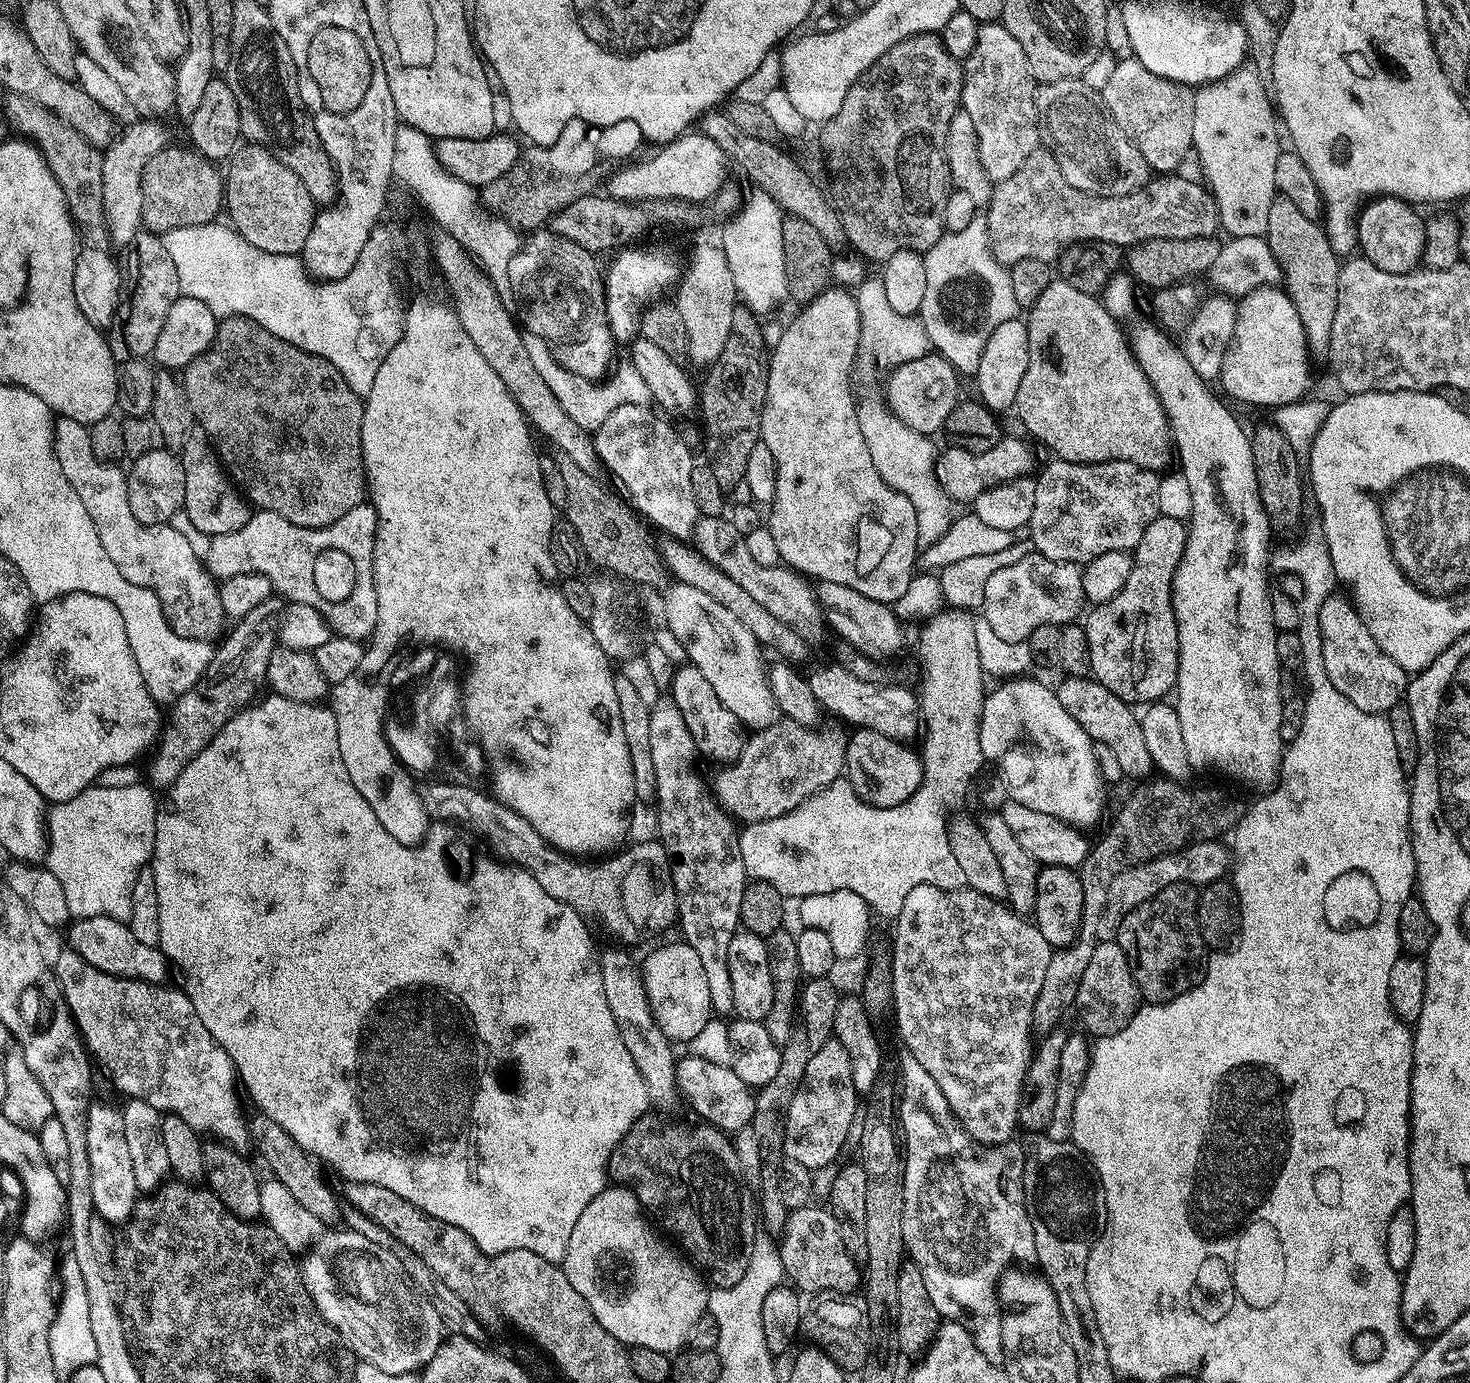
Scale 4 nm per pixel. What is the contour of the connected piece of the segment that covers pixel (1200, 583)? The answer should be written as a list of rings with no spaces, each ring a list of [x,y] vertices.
[[[1144,330],[1138,333],[1130,349],[1142,374],[1146,374],[1152,383],[1162,410],[1168,415],[1174,456],[1180,459],[1178,470],[1186,478],[1186,486],[1190,486],[1192,514],[1188,545],[1172,583],[1180,651],[1174,707],[1178,722],[1182,722],[1186,758],[1193,769],[1217,768],[1252,788],[1271,790],[1280,779],[1282,745],[1278,726],[1282,723],[1284,700],[1280,695],[1282,669],[1278,662],[1277,630],[1268,597],[1268,538],[1272,532],[1258,498],[1252,441],[1249,433],[1244,433],[1243,426],[1236,421],[1235,414],[1208,389],[1211,387],[1201,376],[1194,374],[1183,351],[1172,350],[1164,340],[1166,338],[1156,332]]]

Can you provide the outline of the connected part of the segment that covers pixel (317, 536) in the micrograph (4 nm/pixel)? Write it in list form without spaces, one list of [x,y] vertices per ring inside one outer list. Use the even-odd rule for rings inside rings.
[[[370,502],[354,506],[350,514],[344,514],[342,518],[338,518],[338,522],[325,528],[294,526],[278,514],[256,510],[246,526],[242,526],[242,530],[211,537],[206,567],[213,577],[220,580],[230,578],[235,572],[262,574],[270,578],[273,589],[285,601],[314,606],[314,610],[322,613],[337,635],[364,642],[371,637],[378,622],[378,594],[374,590],[372,563],[379,521],[376,507]],[[326,550],[342,550],[350,558],[350,562],[354,562],[354,590],[350,590],[350,598],[342,602],[324,600],[314,586],[314,558],[318,558],[318,554]]]

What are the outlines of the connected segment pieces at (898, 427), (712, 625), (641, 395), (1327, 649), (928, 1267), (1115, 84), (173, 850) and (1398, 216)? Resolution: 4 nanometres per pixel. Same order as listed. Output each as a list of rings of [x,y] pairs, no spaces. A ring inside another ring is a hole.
[[[869,275],[854,288],[854,295],[860,319],[854,369],[858,430],[862,430],[866,450],[870,450],[874,470],[878,470],[878,474],[882,474],[882,478],[894,490],[910,498],[910,506],[914,506],[914,518],[918,518],[918,542],[921,546],[927,546],[936,542],[952,525],[954,501],[945,495],[936,481],[934,463],[938,447],[936,448],[935,439],[922,435],[918,430],[910,430],[906,422],[892,413],[876,360],[880,364],[892,364],[891,366],[923,361],[930,352],[928,335],[916,316],[902,316],[890,310],[890,304],[886,302],[884,282],[879,275]]]
[[[679,582],[673,585],[664,600],[663,623],[678,638],[691,664],[702,670],[702,678],[710,682],[714,694],[718,694],[718,702],[722,702],[745,729],[759,730],[775,724],[782,715],[771,693],[770,668],[764,665],[765,653],[754,634],[746,630],[722,602],[714,602],[714,598],[702,594],[702,590],[694,590],[694,586]]]
[[[527,331],[522,334],[522,338],[530,362],[534,365],[534,370],[542,377],[550,392],[554,394],[559,406],[566,411],[569,419],[580,429],[595,432],[600,428],[602,422],[622,405],[642,406],[643,408],[653,405],[653,395],[650,393],[647,383],[643,381],[642,374],[638,373],[631,362],[624,362],[616,370],[614,368],[606,379],[594,383],[562,367],[553,355],[552,349],[538,335]]]
[[[1334,594],[1326,598],[1326,602],[1322,602],[1322,610],[1318,612],[1326,674],[1330,674],[1330,682],[1334,682],[1336,689],[1346,698],[1350,698],[1350,702],[1354,702],[1358,710],[1387,714],[1394,705],[1405,699],[1410,679],[1409,673],[1404,672],[1402,666],[1398,666],[1398,662],[1394,662],[1394,658],[1390,658],[1390,654],[1386,654],[1382,646],[1378,646],[1378,642],[1374,642],[1374,637],[1370,634],[1370,630],[1366,630],[1366,622],[1362,622],[1356,605],[1347,595],[1340,595]]]
[[[901,1051],[900,1056],[900,1080],[904,1083],[904,1093],[898,1096],[898,1111],[900,1113],[900,1127],[904,1137],[904,1209],[902,1210],[902,1234],[904,1235],[904,1246],[911,1263],[922,1270],[922,1279],[926,1282],[926,1290],[930,1293],[930,1302],[934,1302],[934,1310],[938,1310],[941,1317],[948,1322],[959,1322],[968,1329],[968,1333],[974,1338],[976,1345],[989,1362],[998,1365],[1005,1363],[1004,1342],[1002,1340],[1002,1328],[1004,1326],[1005,1313],[1000,1312],[1002,1307],[1002,1296],[998,1289],[1002,1284],[1002,1277],[1013,1267],[1015,1260],[1035,1261],[1034,1250],[1034,1226],[1030,1222],[1030,1214],[1024,1197],[1024,1158],[1026,1155],[1025,1145],[1009,1142],[1007,1144],[980,1144],[974,1137],[964,1129],[950,1106],[946,1102],[946,1094],[930,1078],[929,1072],[907,1052]]]
[[[1135,58],[1117,59],[1114,66],[1114,74],[1107,79],[1102,91],[1104,107],[1108,109],[1108,115],[1122,131],[1134,142],[1138,154],[1148,164],[1149,169],[1156,174],[1172,174],[1184,160],[1184,155],[1191,153],[1191,119],[1194,113],[1193,89],[1188,86],[1173,84],[1167,80],[1161,80],[1159,76],[1152,76]]]
[[[268,694],[268,697],[266,697],[266,698],[265,698],[265,700],[263,700],[263,698],[260,698],[260,699],[257,699],[257,700],[256,700],[256,701],[255,701],[255,702],[253,702],[253,703],[251,703],[251,704],[249,704],[249,705],[248,705],[248,707],[247,707],[247,708],[243,708],[243,709],[242,709],[242,710],[241,710],[241,712],[236,712],[236,713],[235,713],[235,714],[234,714],[234,718],[230,718],[230,719],[229,719],[229,720],[228,720],[228,721],[227,721],[227,722],[226,722],[226,726],[222,726],[222,730],[218,730],[218,734],[217,734],[217,735],[216,735],[216,737],[215,737],[215,738],[213,738],[213,739],[212,739],[212,740],[211,740],[211,742],[209,742],[209,744],[208,744],[208,745],[206,745],[206,746],[205,746],[205,747],[204,747],[204,748],[203,748],[203,750],[201,750],[201,751],[200,751],[200,753],[199,753],[199,754],[198,754],[198,755],[196,755],[196,756],[195,756],[195,757],[194,757],[194,758],[193,758],[193,760],[192,760],[192,761],[191,761],[191,762],[190,762],[190,763],[188,763],[188,765],[187,765],[187,766],[186,766],[186,770],[182,770],[182,774],[178,774],[178,778],[177,778],[177,779],[176,779],[176,780],[175,780],[175,782],[173,782],[173,783],[172,783],[172,786],[171,786],[171,788],[169,788],[169,789],[167,789],[167,792],[166,792],[166,796],[168,796],[168,800],[169,800],[169,804],[168,804],[168,805],[166,805],[166,806],[165,806],[165,808],[164,808],[164,809],[162,809],[162,810],[161,810],[161,812],[160,812],[160,813],[158,813],[158,814],[157,814],[157,816],[156,816],[156,800],[155,800],[155,798],[154,798],[154,797],[152,797],[152,795],[154,795],[154,794],[153,794],[153,791],[152,791],[152,790],[151,790],[151,789],[150,789],[150,788],[149,788],[149,787],[148,787],[148,786],[147,786],[147,785],[146,785],[146,784],[145,784],[145,783],[142,783],[142,782],[141,782],[141,784],[104,784],[104,783],[105,783],[105,782],[97,782],[97,783],[95,783],[95,784],[93,784],[93,785],[92,785],[92,787],[91,787],[91,788],[87,788],[87,789],[86,789],[86,790],[82,790],[82,791],[81,791],[81,792],[79,792],[79,793],[78,793],[78,794],[74,794],[74,798],[70,798],[70,799],[69,799],[69,800],[67,800],[67,801],[66,801],[66,802],[62,802],[62,803],[61,803],[61,804],[52,804],[52,805],[51,805],[51,807],[49,807],[49,808],[48,808],[48,809],[47,809],[47,812],[46,812],[46,867],[47,867],[47,868],[48,868],[48,869],[50,869],[50,870],[51,870],[51,872],[52,872],[52,873],[53,873],[53,874],[54,874],[54,878],[58,878],[58,883],[60,883],[60,884],[61,884],[61,886],[62,886],[62,890],[63,890],[63,891],[64,891],[64,893],[66,893],[66,902],[67,902],[67,903],[68,903],[68,905],[69,905],[69,906],[70,906],[70,917],[72,917],[72,918],[79,918],[79,917],[81,917],[81,916],[109,916],[109,917],[110,917],[110,918],[114,918],[114,919],[115,919],[115,920],[122,920],[122,921],[125,921],[125,922],[126,922],[126,921],[128,921],[128,919],[129,919],[129,918],[130,918],[130,894],[131,894],[131,893],[132,893],[132,891],[133,891],[133,890],[134,890],[134,878],[138,878],[138,874],[139,874],[139,873],[140,873],[140,871],[141,871],[141,870],[143,870],[143,868],[145,868],[145,867],[146,867],[146,865],[147,865],[147,864],[148,864],[148,863],[149,863],[149,861],[148,861],[148,859],[150,859],[150,858],[151,858],[151,856],[152,856],[152,861],[150,861],[150,867],[151,867],[151,869],[152,869],[152,873],[153,873],[153,874],[154,874],[154,886],[158,886],[158,898],[159,898],[159,899],[160,899],[160,901],[159,901],[159,902],[158,902],[158,934],[159,934],[159,935],[160,935],[160,942],[159,942],[159,945],[158,945],[158,947],[159,947],[159,949],[160,949],[160,951],[161,951],[161,952],[163,952],[163,953],[164,953],[164,957],[165,957],[165,959],[167,959],[167,960],[168,960],[168,962],[169,962],[169,965],[171,965],[171,967],[172,967],[172,968],[173,968],[173,969],[175,969],[175,971],[176,971],[176,968],[177,968],[177,970],[178,970],[178,971],[180,971],[180,972],[181,972],[181,974],[182,974],[182,975],[184,975],[184,984],[183,984],[183,983],[182,983],[182,991],[183,991],[183,992],[185,992],[185,993],[186,993],[186,995],[188,995],[188,996],[191,996],[191,997],[192,997],[192,1001],[193,1001],[193,1002],[194,1002],[194,1010],[198,1010],[198,1018],[202,1018],[202,1026],[206,1026],[206,1030],[210,1030],[210,1034],[211,1034],[211,1035],[212,1035],[212,1037],[214,1037],[214,1038],[215,1038],[215,1040],[216,1040],[216,1041],[217,1041],[217,1042],[218,1042],[218,1046],[222,1046],[222,1050],[226,1050],[226,1054],[227,1054],[227,1055],[228,1055],[228,1057],[229,1057],[229,1058],[230,1058],[230,1059],[231,1059],[231,1060],[232,1060],[232,1067],[233,1067],[233,1068],[235,1068],[235,1069],[237,1069],[237,1070],[238,1070],[238,1078],[239,1078],[239,1081],[240,1081],[240,1082],[241,1082],[241,1083],[242,1083],[242,1084],[243,1084],[243,1082],[244,1082],[244,1083],[246,1083],[246,1084],[248,1084],[248,1096],[249,1096],[249,1098],[250,1098],[250,1099],[252,1099],[252,1100],[253,1100],[253,1102],[254,1102],[254,1103],[256,1103],[256,1104],[257,1104],[257,1106],[258,1106],[258,1107],[260,1107],[260,1108],[257,1108],[257,1109],[260,1109],[260,1110],[261,1110],[261,1111],[262,1111],[262,1112],[263,1112],[263,1115],[265,1115],[265,1116],[269,1116],[269,1117],[271,1117],[271,1119],[272,1119],[272,1120],[273,1120],[273,1121],[274,1121],[274,1122],[278,1122],[278,1124],[279,1124],[279,1125],[280,1125],[280,1126],[282,1126],[282,1130],[286,1130],[286,1134],[290,1134],[290,1138],[294,1138],[294,1139],[295,1139],[295,1141],[296,1141],[296,1142],[298,1142],[298,1146],[302,1146],[302,1150],[303,1150],[303,1151],[304,1151],[304,1152],[306,1152],[306,1153],[308,1153],[308,1155],[309,1155],[309,1156],[311,1156],[311,1157],[313,1157],[313,1158],[315,1158],[315,1159],[316,1159],[316,1160],[317,1160],[317,1161],[320,1161],[320,1162],[323,1162],[323,1163],[324,1163],[324,1164],[325,1164],[325,1165],[327,1165],[327,1164],[326,1164],[326,1163],[328,1163],[328,1164],[329,1164],[329,1166],[330,1166],[330,1167],[332,1167],[332,1168],[333,1168],[333,1170],[334,1170],[334,1171],[336,1171],[336,1172],[344,1172],[344,1174],[342,1174],[342,1176],[343,1176],[343,1179],[344,1179],[344,1180],[355,1180],[355,1181],[356,1181],[356,1182],[366,1182],[366,1181],[367,1181],[367,1180],[374,1180],[374,1181],[376,1181],[376,1184],[377,1184],[377,1185],[378,1185],[378,1186],[386,1186],[386,1187],[387,1187],[387,1188],[392,1188],[392,1189],[393,1189],[393,1190],[394,1190],[394,1194],[398,1194],[398,1198],[404,1198],[404,1199],[405,1199],[405,1200],[406,1200],[406,1202],[410,1202],[410,1203],[411,1203],[411,1204],[412,1204],[412,1205],[414,1205],[414,1206],[415,1206],[415,1207],[416,1207],[416,1208],[417,1208],[417,1209],[418,1209],[418,1210],[422,1210],[422,1211],[423,1211],[423,1212],[425,1212],[425,1213],[426,1213],[426,1214],[427,1214],[427,1215],[428,1215],[428,1216],[433,1216],[433,1218],[434,1218],[434,1219],[436,1219],[436,1220],[441,1220],[441,1221],[442,1221],[442,1222],[446,1222],[446,1223],[447,1223],[447,1224],[449,1224],[449,1225],[450,1225],[450,1226],[456,1226],[456,1227],[458,1227],[458,1228],[461,1228],[461,1230],[463,1230],[463,1231],[464,1231],[464,1232],[465,1232],[465,1233],[466,1233],[466,1234],[470,1234],[470,1238],[474,1238],[474,1242],[475,1242],[475,1243],[476,1243],[476,1245],[478,1245],[478,1246],[479,1246],[479,1247],[480,1247],[480,1249],[482,1249],[482,1250],[483,1250],[483,1251],[484,1251],[484,1252],[485,1252],[485,1253],[486,1253],[486,1255],[487,1255],[487,1256],[497,1256],[497,1255],[498,1255],[498,1254],[502,1254],[502,1253],[503,1253],[503,1252],[505,1252],[505,1251],[506,1251],[506,1250],[534,1250],[534,1254],[538,1254],[538,1255],[539,1255],[539,1256],[541,1256],[541,1257],[542,1257],[542,1258],[546,1258],[546,1259],[547,1259],[547,1260],[550,1260],[550,1261],[553,1261],[553,1262],[560,1262],[560,1261],[563,1261],[563,1259],[564,1259],[564,1255],[565,1255],[565,1254],[566,1254],[566,1246],[567,1246],[567,1245],[568,1245],[568,1243],[569,1243],[569,1242],[570,1242],[570,1233],[572,1233],[572,1232],[573,1232],[573,1231],[574,1231],[574,1226],[575,1226],[575,1225],[576,1225],[576,1224],[577,1224],[577,1222],[578,1222],[578,1218],[579,1218],[579,1216],[581,1216],[581,1215],[582,1215],[582,1210],[586,1210],[586,1206],[590,1206],[590,1205],[591,1205],[591,1204],[592,1204],[592,1197],[593,1197],[593,1196],[596,1196],[596,1195],[597,1195],[597,1194],[598,1194],[598,1193],[599,1193],[599,1192],[600,1192],[600,1191],[601,1191],[601,1190],[602,1190],[602,1189],[604,1189],[604,1188],[605,1188],[605,1186],[606,1186],[606,1177],[607,1177],[607,1175],[608,1175],[608,1159],[609,1159],[609,1158],[610,1158],[610,1154],[611,1154],[611,1153],[612,1153],[612,1151],[613,1151],[613,1150],[614,1150],[614,1146],[618,1146],[618,1142],[619,1142],[619,1141],[620,1141],[620,1140],[621,1140],[621,1139],[622,1139],[622,1138],[623,1138],[623,1137],[624,1137],[624,1135],[625,1135],[625,1134],[626,1134],[626,1130],[630,1130],[630,1126],[634,1126],[634,1122],[638,1122],[638,1118],[642,1118],[642,1117],[643,1117],[643,1116],[644,1116],[644,1113],[645,1113],[645,1112],[647,1112],[647,1111],[649,1111],[649,1108],[650,1108],[650,1097],[649,1097],[649,1094],[648,1094],[648,1086],[647,1086],[647,1084],[646,1084],[646,1082],[645,1082],[645,1081],[644,1081],[644,1075],[642,1075],[642,1073],[641,1073],[641,1072],[640,1072],[640,1071],[639,1071],[639,1070],[638,1070],[638,1066],[636,1066],[636,1065],[635,1065],[635,1064],[634,1064],[634,1058],[632,1058],[632,1057],[631,1057],[631,1056],[630,1056],[630,1050],[628,1050],[628,1049],[627,1049],[627,1048],[626,1048],[626,1042],[622,1042],[622,1034],[621,1034],[621,1033],[620,1033],[620,1031],[619,1031],[619,1030],[618,1030],[618,1026],[617,1026],[617,1025],[616,1025],[616,1022],[615,1022],[615,1020],[614,1020],[614,1014],[612,1014],[612,1013],[611,1013],[611,1012],[610,1012],[610,1005],[609,1005],[609,1003],[607,1003],[607,1002],[606,1002],[606,990],[602,990],[602,974],[601,974],[601,973],[600,973],[600,962],[599,962],[599,959],[598,959],[598,948],[595,948],[595,946],[594,946],[594,945],[592,945],[592,936],[591,936],[591,934],[590,934],[590,933],[588,933],[588,928],[587,928],[587,926],[586,926],[586,925],[584,925],[584,920],[585,920],[585,917],[584,917],[584,916],[583,916],[583,915],[581,915],[581,913],[579,913],[579,912],[577,912],[577,911],[576,911],[576,909],[575,909],[575,908],[572,908],[572,907],[571,907],[571,906],[570,906],[570,905],[568,905],[568,904],[567,904],[567,903],[566,903],[566,902],[562,902],[562,901],[561,901],[561,900],[559,900],[559,899],[558,899],[558,898],[550,898],[550,894],[546,894],[546,890],[542,890],[542,886],[538,886],[538,882],[534,882],[534,878],[533,878],[533,877],[532,877],[532,875],[531,875],[531,874],[530,874],[530,873],[528,873],[528,872],[526,872],[526,871],[524,871],[524,869],[523,869],[523,868],[517,868],[517,867],[515,867],[515,866],[505,866],[505,865],[504,865],[504,864],[503,864],[503,863],[500,863],[500,862],[497,862],[497,861],[496,861],[496,860],[495,860],[495,859],[492,859],[492,860],[493,860],[493,861],[492,861],[492,860],[480,860],[480,861],[478,861],[478,862],[477,862],[477,864],[475,864],[475,862],[474,862],[474,861],[472,861],[472,860],[471,860],[471,858],[470,858],[470,857],[468,857],[468,856],[467,856],[467,854],[466,854],[466,853],[464,853],[464,852],[463,852],[463,850],[462,850],[462,849],[460,849],[460,848],[459,848],[459,846],[458,846],[458,845],[456,845],[456,844],[455,844],[455,842],[454,842],[454,841],[452,841],[452,840],[451,840],[451,838],[450,838],[450,837],[448,837],[448,836],[438,836],[438,837],[436,837],[436,836],[432,836],[432,834],[428,834],[428,835],[425,835],[425,837],[424,837],[424,839],[423,839],[423,840],[421,840],[421,841],[419,841],[419,843],[417,843],[417,844],[416,844],[416,845],[415,845],[415,846],[409,846],[409,845],[408,845],[408,844],[407,844],[407,843],[404,843],[404,842],[401,842],[401,841],[399,841],[399,840],[395,840],[395,839],[394,839],[394,838],[392,838],[392,837],[391,837],[391,836],[390,836],[390,834],[386,834],[386,833],[385,833],[385,832],[384,832],[384,826],[383,826],[383,823],[382,823],[382,820],[381,820],[381,817],[379,817],[379,818],[378,818],[378,817],[376,817],[376,812],[377,812],[377,809],[376,809],[376,808],[375,808],[375,807],[373,807],[373,805],[372,805],[372,804],[371,804],[371,803],[370,803],[370,801],[369,801],[369,800],[367,800],[367,799],[366,799],[366,798],[362,798],[362,794],[358,794],[358,790],[354,790],[354,782],[350,782],[350,772],[349,772],[349,771],[348,771],[348,765],[347,765],[347,764],[344,764],[344,763],[343,763],[343,762],[342,762],[342,754],[338,754],[338,726],[337,726],[337,725],[336,725],[336,723],[335,723],[335,722],[334,722],[334,714],[333,714],[333,713],[332,713],[332,709],[331,709],[331,707],[328,707],[328,706],[321,706],[321,705],[320,705],[320,704],[303,704],[303,703],[302,703],[302,702],[290,702],[290,698],[282,698],[282,697],[281,697],[281,696],[277,696],[277,695],[275,695],[275,694]],[[476,1028],[492,1028],[492,1044],[493,1044],[493,1048],[492,1048],[492,1052],[493,1052],[493,1054],[494,1054],[494,1056],[493,1056],[493,1057],[496,1057],[496,1058],[516,1058],[516,1059],[518,1059],[518,1060],[520,1060],[520,1062],[521,1062],[521,1064],[522,1064],[522,1071],[523,1071],[523,1075],[524,1075],[524,1078],[523,1078],[523,1085],[522,1085],[522,1092],[521,1092],[521,1093],[518,1093],[518,1094],[510,1094],[510,1093],[507,1093],[507,1092],[506,1092],[506,1090],[502,1090],[502,1089],[501,1089],[501,1087],[500,1087],[500,1086],[498,1086],[498,1078],[496,1078],[496,1077],[495,1077],[495,1076],[494,1076],[494,1070],[493,1070],[493,1069],[492,1069],[492,1065],[493,1065],[493,1061],[492,1061],[492,1060],[491,1060],[491,1059],[489,1059],[489,1060],[488,1060],[488,1044],[487,1044],[487,1042],[486,1042],[486,1041],[484,1041],[484,1040],[483,1040],[483,1038],[482,1038],[482,1037],[480,1037],[480,1036],[479,1036],[479,1034],[478,1034],[478,1033],[477,1033],[477,1032],[476,1032]]]
[[[1377,196],[1369,199],[1360,208],[1356,217],[1356,242],[1363,259],[1374,262],[1378,270],[1386,270],[1386,274],[1406,274],[1417,271],[1424,259],[1424,226],[1425,217],[1420,217],[1415,207],[1406,200],[1393,196]]]

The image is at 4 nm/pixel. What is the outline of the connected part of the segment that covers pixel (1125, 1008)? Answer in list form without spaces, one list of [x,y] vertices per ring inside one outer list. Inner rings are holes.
[[[1100,940],[1086,971],[1082,973],[1082,982],[1078,982],[1074,1008],[1075,1011],[1080,1011],[1080,1020],[1085,1028],[1083,1031],[1092,1038],[1118,1034],[1118,1030],[1122,1030],[1128,1025],[1130,1018],[1134,1018],[1136,1009],[1141,1004],[1142,997],[1130,974],[1126,954],[1122,954],[1122,946],[1115,940]]]

